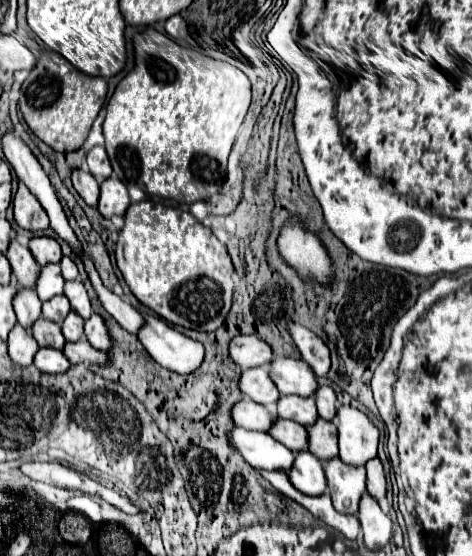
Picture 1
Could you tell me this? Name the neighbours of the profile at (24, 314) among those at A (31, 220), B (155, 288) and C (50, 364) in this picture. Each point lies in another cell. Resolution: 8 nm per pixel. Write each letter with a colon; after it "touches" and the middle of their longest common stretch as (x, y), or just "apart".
A: apart
B: apart
C: apart

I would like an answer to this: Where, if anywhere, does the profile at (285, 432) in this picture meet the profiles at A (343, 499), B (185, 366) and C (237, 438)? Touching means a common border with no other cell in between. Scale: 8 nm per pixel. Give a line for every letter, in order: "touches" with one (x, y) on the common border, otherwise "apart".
A: apart
B: apart
C: touches (279, 441)

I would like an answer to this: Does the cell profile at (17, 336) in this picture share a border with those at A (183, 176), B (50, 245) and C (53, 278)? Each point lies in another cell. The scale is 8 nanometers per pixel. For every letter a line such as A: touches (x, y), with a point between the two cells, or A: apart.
A: apart
B: apart
C: apart

